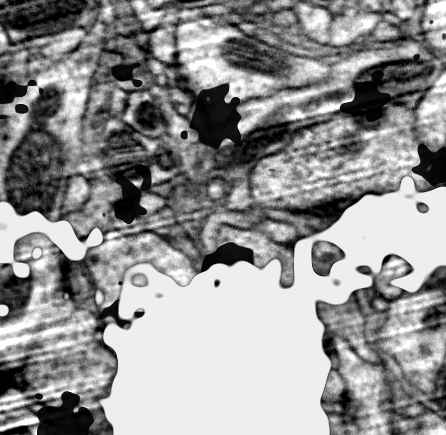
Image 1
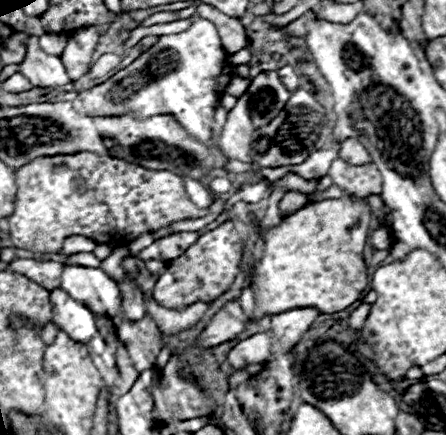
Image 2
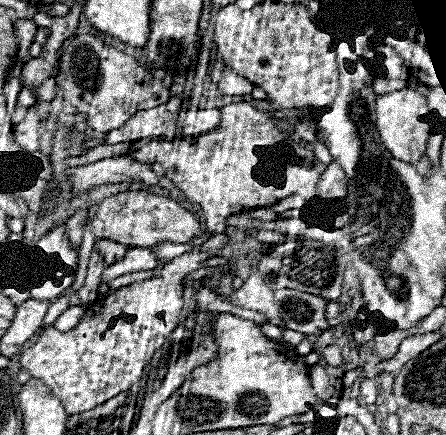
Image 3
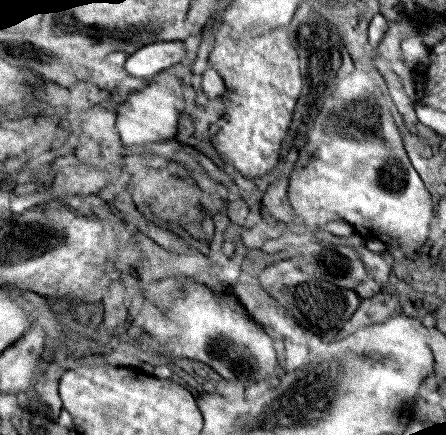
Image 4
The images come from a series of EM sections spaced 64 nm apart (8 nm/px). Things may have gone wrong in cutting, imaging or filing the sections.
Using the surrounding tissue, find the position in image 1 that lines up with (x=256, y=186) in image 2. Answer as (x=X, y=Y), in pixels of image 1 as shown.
(x=182, y=197)

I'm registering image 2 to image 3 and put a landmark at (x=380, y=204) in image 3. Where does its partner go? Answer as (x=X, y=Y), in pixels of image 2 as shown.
(x=392, y=133)

